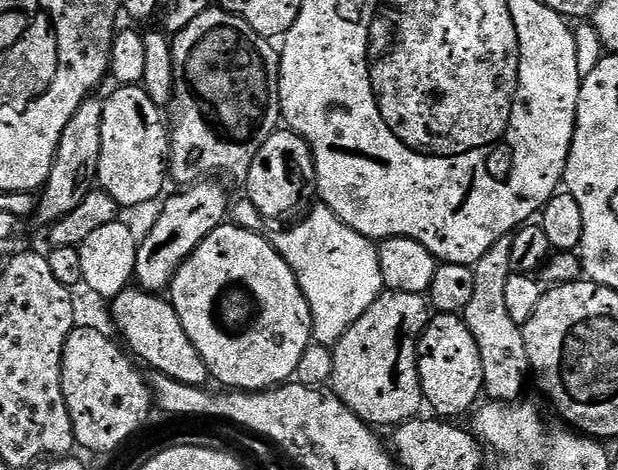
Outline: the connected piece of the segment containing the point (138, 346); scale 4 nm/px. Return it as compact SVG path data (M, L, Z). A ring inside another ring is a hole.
M129 288L111 299L110 306L112 322L116 325L117 332L124 337L123 345L137 359L140 357L149 366L149 371L165 374L182 384L203 387L209 385L210 375L206 364L194 348L190 336L186 336L186 328L182 328L182 320L178 320L178 312L167 297L156 292Z

